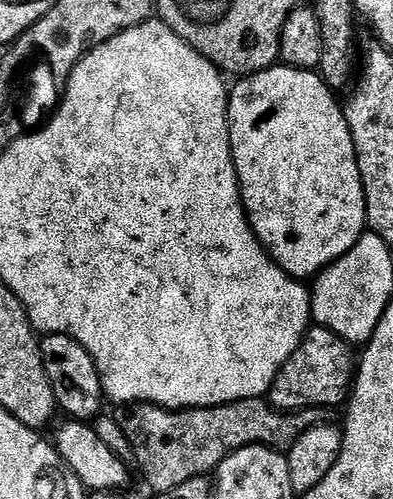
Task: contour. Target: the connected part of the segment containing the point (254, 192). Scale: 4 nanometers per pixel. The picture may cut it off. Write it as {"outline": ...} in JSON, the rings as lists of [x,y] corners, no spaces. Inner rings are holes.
{"outline":[[[275,65],[267,71],[258,71],[255,75],[239,78],[238,83],[229,88],[230,97],[230,148],[234,158],[234,168],[238,174],[238,187],[242,191],[242,207],[256,237],[262,242],[262,247],[269,253],[277,267],[283,267],[293,279],[309,280],[325,270],[330,263],[344,257],[367,230],[366,225],[366,194],[362,188],[362,178],[358,168],[358,154],[354,151],[354,142],[350,127],[346,123],[346,112],[337,103],[335,92],[322,79],[321,74],[313,71],[301,71],[295,67]]]}

